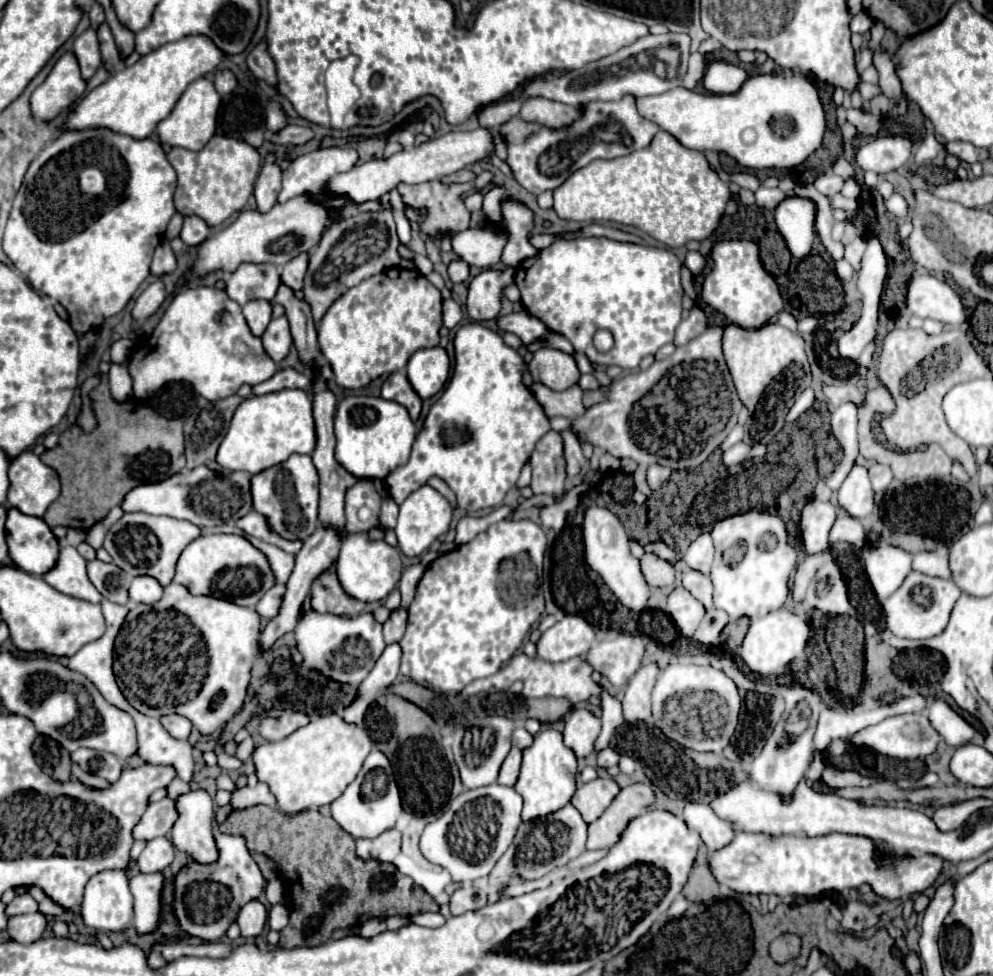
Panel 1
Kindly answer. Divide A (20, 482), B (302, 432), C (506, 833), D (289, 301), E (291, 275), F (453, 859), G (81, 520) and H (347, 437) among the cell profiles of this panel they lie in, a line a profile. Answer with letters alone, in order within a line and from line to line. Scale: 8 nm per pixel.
A
B
C F
D
E
G
H

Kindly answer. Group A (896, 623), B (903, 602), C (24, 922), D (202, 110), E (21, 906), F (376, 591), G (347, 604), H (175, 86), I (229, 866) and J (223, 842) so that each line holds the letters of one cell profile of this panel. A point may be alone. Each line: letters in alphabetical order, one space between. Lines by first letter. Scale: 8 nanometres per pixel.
A B
C
D
E
F
G
H
I J

